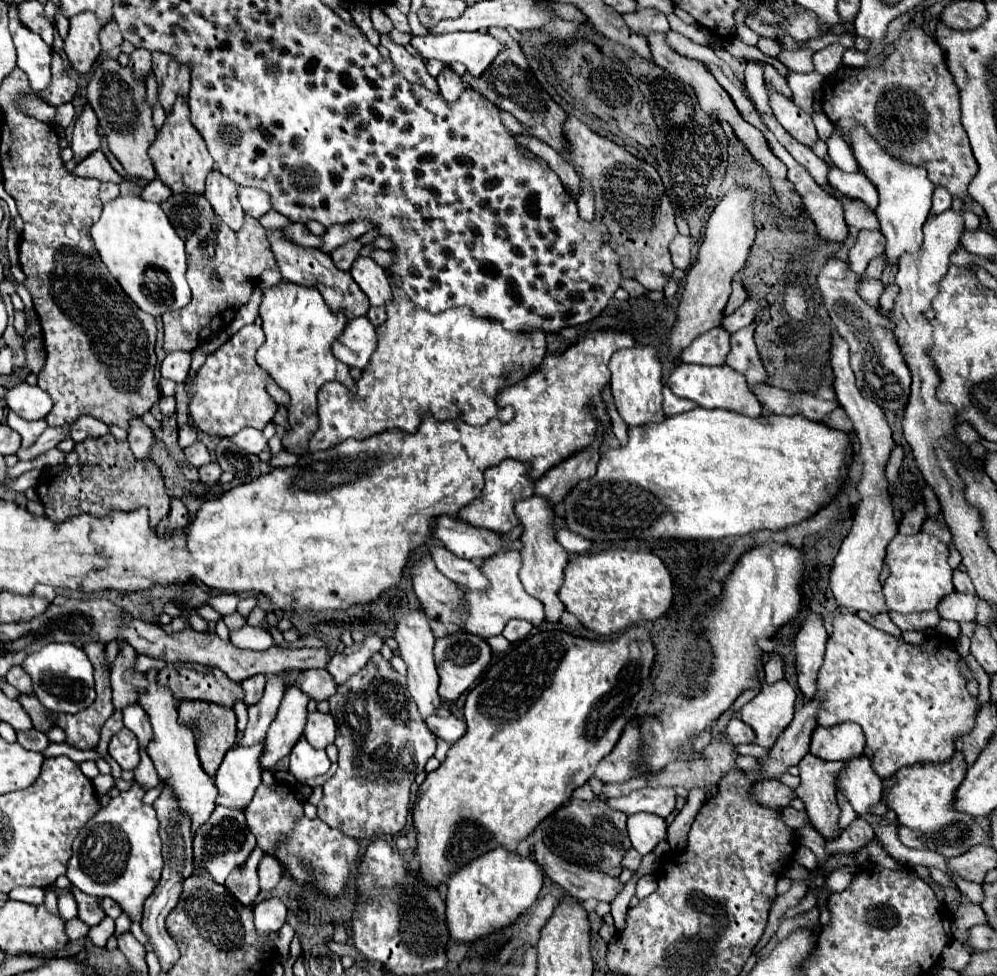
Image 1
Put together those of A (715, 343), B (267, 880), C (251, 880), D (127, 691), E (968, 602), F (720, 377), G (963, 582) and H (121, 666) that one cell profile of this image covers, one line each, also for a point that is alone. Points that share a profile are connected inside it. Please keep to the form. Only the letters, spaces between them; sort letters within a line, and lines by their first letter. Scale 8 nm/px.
A
B
C
D H
E
F
G

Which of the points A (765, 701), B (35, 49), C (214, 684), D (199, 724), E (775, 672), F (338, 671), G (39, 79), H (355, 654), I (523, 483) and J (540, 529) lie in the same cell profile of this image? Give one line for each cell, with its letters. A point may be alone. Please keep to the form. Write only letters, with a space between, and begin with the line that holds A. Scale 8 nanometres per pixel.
A
B G
C
D
E
F H
I
J

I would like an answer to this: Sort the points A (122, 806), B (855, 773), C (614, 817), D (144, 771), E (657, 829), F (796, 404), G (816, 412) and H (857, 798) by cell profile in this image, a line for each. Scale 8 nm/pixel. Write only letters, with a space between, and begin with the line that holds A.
A
B H
C
D
E
F G

